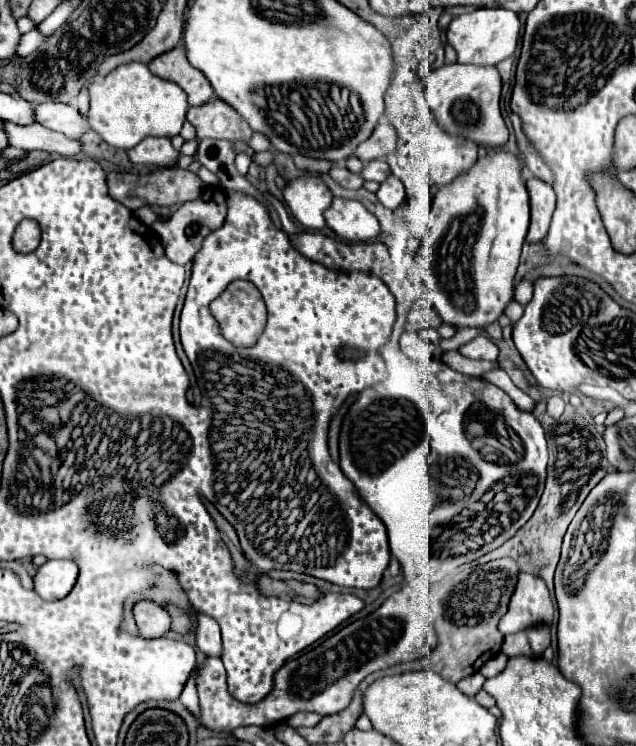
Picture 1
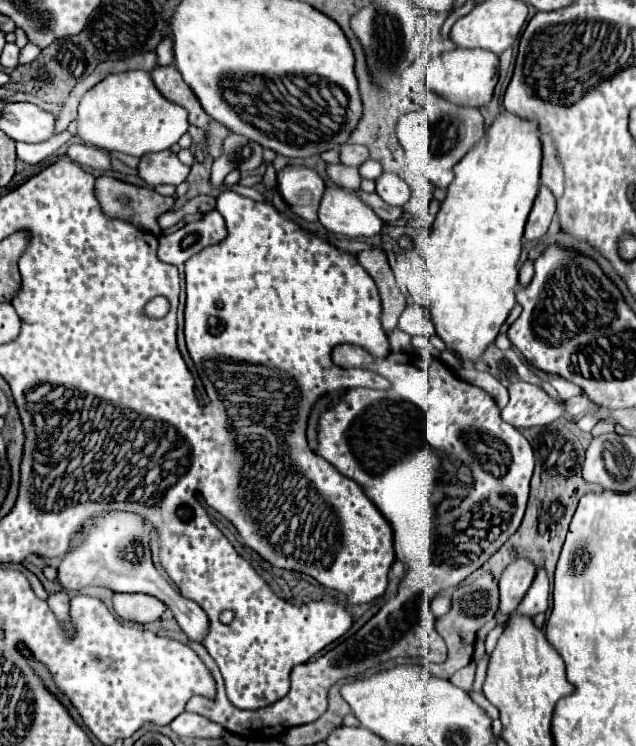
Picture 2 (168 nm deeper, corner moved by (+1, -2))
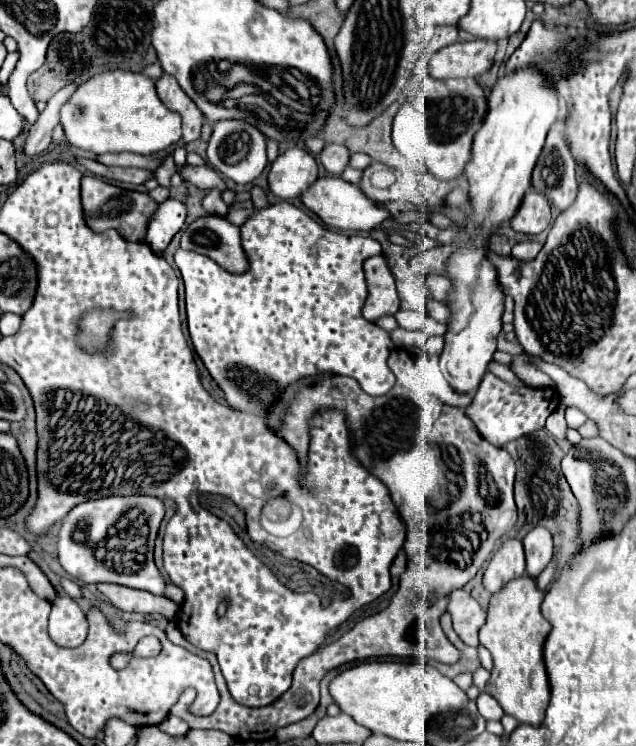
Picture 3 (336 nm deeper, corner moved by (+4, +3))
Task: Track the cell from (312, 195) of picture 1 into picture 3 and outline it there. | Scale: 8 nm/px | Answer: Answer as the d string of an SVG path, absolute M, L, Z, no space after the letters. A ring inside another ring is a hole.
M288 149L270 165L268 187L280 199L300 197L300 193L318 179L318 165L304 149Z

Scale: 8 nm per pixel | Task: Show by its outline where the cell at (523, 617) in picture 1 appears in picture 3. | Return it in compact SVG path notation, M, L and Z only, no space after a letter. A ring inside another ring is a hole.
M504 539L484 571L484 587L496 593L508 579L524 575L524 549L520 539Z

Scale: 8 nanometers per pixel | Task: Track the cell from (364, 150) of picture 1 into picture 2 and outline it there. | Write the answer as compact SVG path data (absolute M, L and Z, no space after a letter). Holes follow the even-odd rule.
M343 144L339 148L341 154L341 164L345 166L361 166L365 160L369 160L369 150L361 144Z

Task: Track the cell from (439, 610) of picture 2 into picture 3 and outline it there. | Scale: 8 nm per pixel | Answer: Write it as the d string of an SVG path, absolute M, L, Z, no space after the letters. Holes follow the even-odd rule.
M458 589L450 595L448 613L452 615L454 631L460 635L460 639L466 645L478 647L478 631L486 619L486 611L478 605L478 601L466 591Z

